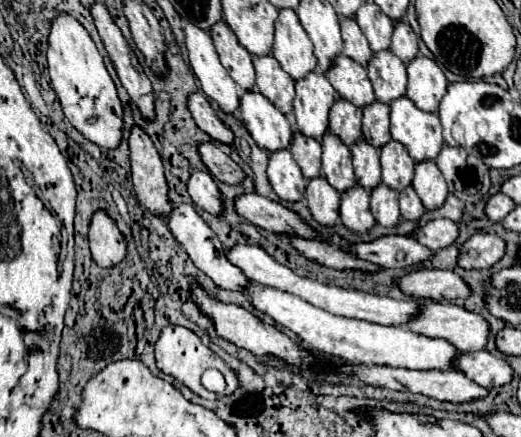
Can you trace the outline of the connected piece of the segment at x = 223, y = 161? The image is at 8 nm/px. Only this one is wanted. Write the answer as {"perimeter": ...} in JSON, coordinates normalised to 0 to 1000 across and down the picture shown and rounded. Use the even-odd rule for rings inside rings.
{"perimeter":[[[405,325],[386,330],[382,352],[386,352],[386,366],[393,371],[393,380],[401,384],[401,394],[413,407],[420,407],[424,416],[463,421],[470,412],[470,394],[432,348],[424,348],[413,330],[405,330]]]}

